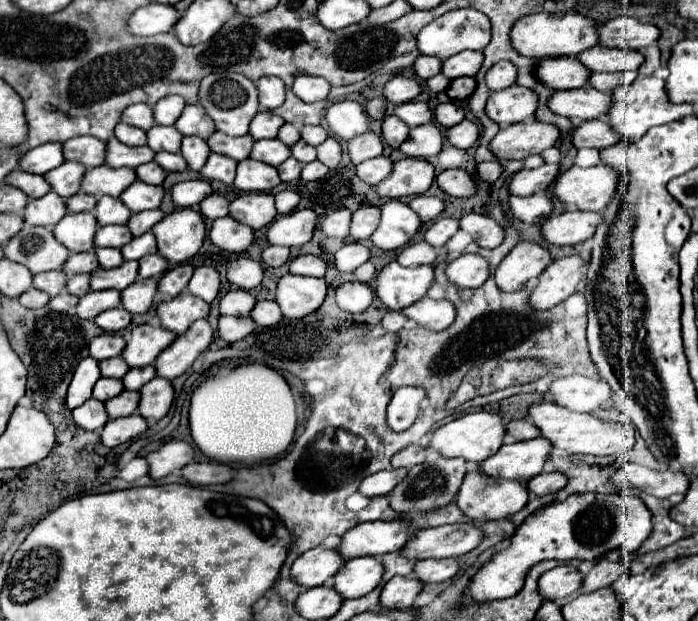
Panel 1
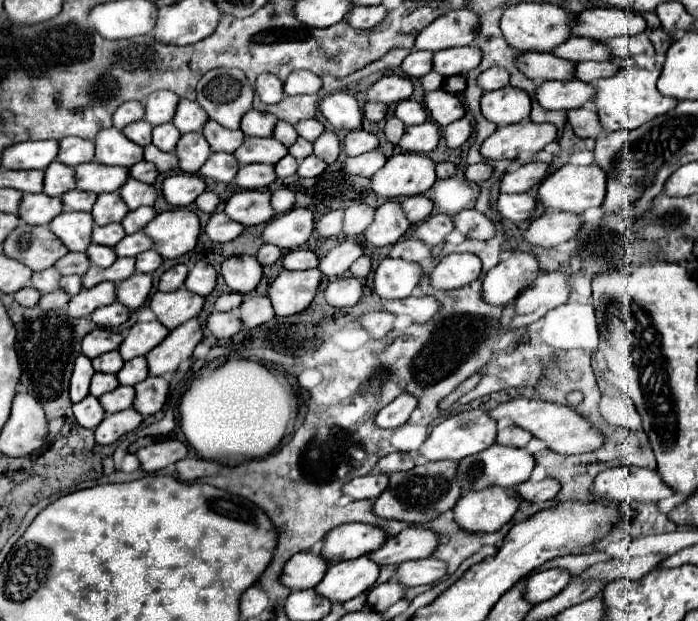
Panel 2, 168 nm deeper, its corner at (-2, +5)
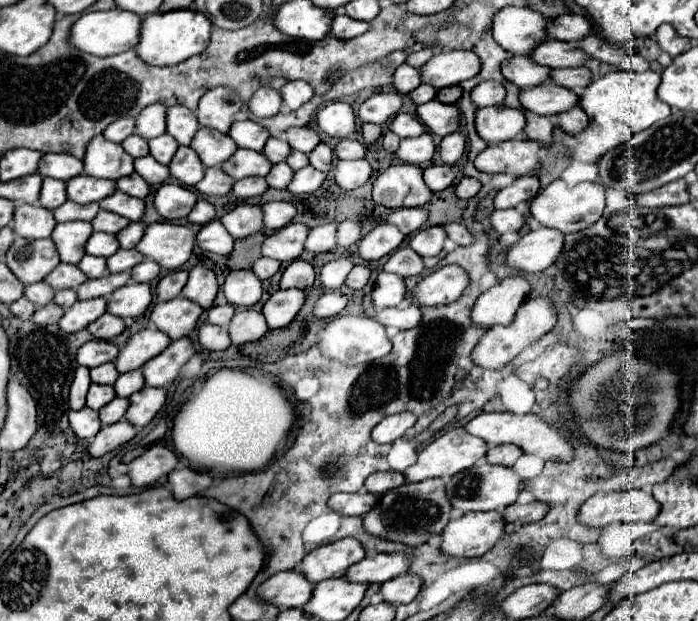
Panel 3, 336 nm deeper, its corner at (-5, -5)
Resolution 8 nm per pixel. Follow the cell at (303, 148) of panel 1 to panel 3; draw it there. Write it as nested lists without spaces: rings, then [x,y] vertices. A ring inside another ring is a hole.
[[[292,151],[292,153],[288,155],[286,163],[288,163],[294,171],[298,171],[298,169],[302,169],[302,167],[308,165],[308,155],[302,153],[302,151]]]

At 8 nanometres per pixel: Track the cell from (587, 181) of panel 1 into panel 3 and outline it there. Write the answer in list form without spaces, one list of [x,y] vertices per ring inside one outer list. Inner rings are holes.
[[[554,181],[546,189],[542,189],[534,201],[530,203],[530,213],[532,217],[550,229],[558,229],[564,235],[582,231],[596,223],[602,217],[604,211],[604,191],[596,183],[576,183],[576,185],[566,185],[564,181]]]

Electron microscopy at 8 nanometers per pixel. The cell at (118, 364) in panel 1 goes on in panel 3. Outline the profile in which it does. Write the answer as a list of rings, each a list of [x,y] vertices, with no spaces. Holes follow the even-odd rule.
[[[106,363],[106,365],[98,365],[98,367],[90,369],[90,379],[92,379],[92,383],[112,385],[118,379],[118,373],[116,373],[114,363]]]

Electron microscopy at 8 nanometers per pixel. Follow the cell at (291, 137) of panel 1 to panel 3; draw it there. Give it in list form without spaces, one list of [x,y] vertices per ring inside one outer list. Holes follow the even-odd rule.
[[[270,137],[262,149],[264,157],[268,157],[272,163],[280,163],[288,157],[290,153],[290,145],[284,141],[284,139],[276,139],[276,137]]]

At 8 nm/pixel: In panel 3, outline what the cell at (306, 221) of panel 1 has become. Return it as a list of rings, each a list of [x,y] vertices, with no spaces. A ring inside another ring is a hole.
[[[288,223],[286,227],[272,233],[262,243],[262,255],[276,261],[294,261],[304,251],[304,241],[308,235],[308,227],[300,223]]]

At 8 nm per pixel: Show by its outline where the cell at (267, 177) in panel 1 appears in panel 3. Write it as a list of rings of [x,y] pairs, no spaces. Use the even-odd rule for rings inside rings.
[[[246,177],[234,183],[232,195],[238,199],[248,199],[248,197],[258,197],[268,189],[264,177]]]

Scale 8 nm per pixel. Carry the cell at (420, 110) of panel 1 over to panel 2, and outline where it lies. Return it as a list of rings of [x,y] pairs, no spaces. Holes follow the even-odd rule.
[[[405,99],[401,103],[397,103],[395,115],[405,123],[405,125],[419,125],[427,121],[427,111],[421,103],[417,103],[415,99]]]

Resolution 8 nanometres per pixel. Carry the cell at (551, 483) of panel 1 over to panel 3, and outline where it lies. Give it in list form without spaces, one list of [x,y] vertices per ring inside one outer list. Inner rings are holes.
[[[532,501],[528,505],[510,505],[504,509],[502,517],[506,523],[534,523],[534,521],[540,521],[544,515],[548,513],[548,505],[546,503],[540,503],[540,501]]]

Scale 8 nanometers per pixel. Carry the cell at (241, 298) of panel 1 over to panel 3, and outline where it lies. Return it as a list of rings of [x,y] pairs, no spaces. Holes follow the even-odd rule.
[[[224,305],[224,307],[212,307],[212,309],[208,309],[208,323],[212,323],[212,325],[222,325],[222,327],[226,327],[228,323],[230,323],[230,319],[232,319],[232,315],[236,313],[236,309],[232,307],[232,305]]]

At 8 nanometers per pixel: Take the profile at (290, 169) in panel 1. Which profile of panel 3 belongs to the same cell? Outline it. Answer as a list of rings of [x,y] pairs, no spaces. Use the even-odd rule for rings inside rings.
[[[278,163],[278,165],[272,165],[270,175],[266,175],[266,183],[268,187],[274,187],[274,189],[286,189],[292,175],[294,171],[288,167],[288,163]]]

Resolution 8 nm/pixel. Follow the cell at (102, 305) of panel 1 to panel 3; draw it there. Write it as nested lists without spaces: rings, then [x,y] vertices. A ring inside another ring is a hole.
[[[88,299],[88,301],[76,301],[70,309],[66,309],[64,317],[60,319],[60,329],[68,333],[76,333],[80,329],[86,329],[92,321],[96,321],[100,315],[106,313],[106,299]]]

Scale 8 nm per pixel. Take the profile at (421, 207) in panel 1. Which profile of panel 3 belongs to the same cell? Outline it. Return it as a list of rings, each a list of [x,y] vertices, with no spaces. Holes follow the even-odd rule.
[[[396,209],[388,217],[384,217],[386,223],[396,225],[404,235],[410,235],[418,231],[428,219],[428,213],[424,209]]]

